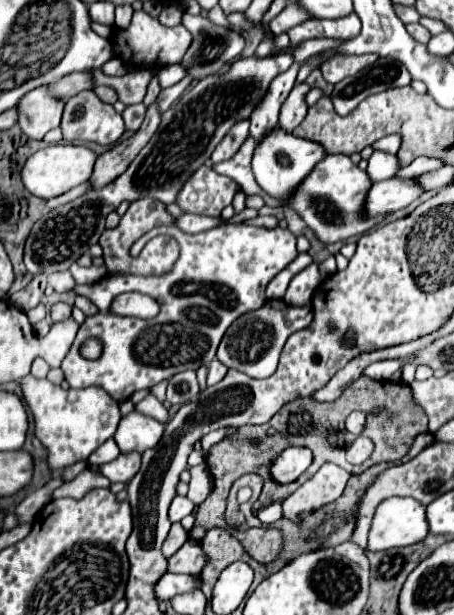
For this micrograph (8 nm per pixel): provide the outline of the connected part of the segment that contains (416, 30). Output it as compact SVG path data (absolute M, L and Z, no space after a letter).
M417 22L417 24L407 24L405 28L407 28L407 32L409 32L417 42L427 44L427 42L431 40L431 32L429 32L425 26L421 26L419 22Z

